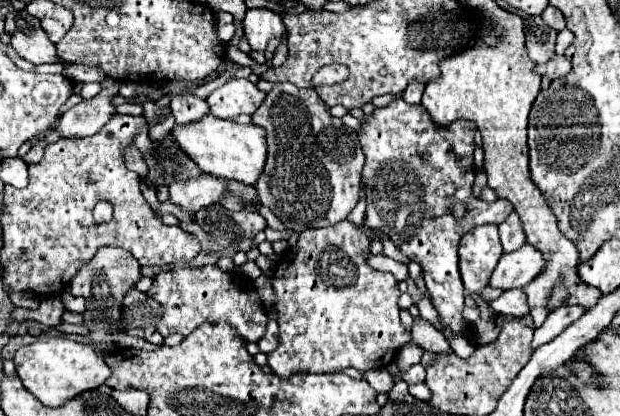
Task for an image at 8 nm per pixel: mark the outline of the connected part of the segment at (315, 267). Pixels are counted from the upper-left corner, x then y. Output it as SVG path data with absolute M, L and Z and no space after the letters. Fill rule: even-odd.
M344 220L326 228L308 228L298 236L298 246L284 252L272 276L272 290L276 296L276 312L280 324L280 344L268 354L268 366L280 378L292 374L330 374L346 368L372 370L388 366L398 350L410 340L410 332L400 322L400 290L396 278L386 272L378 272L366 264L364 252L368 252L370 238L360 232L352 222Z

